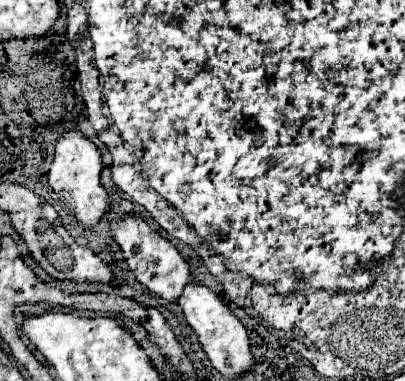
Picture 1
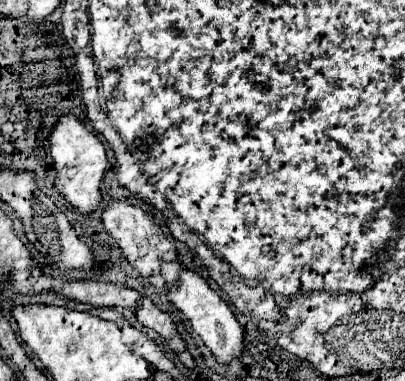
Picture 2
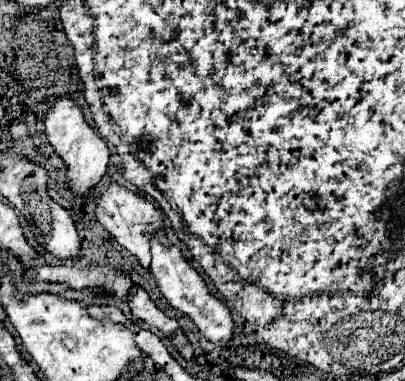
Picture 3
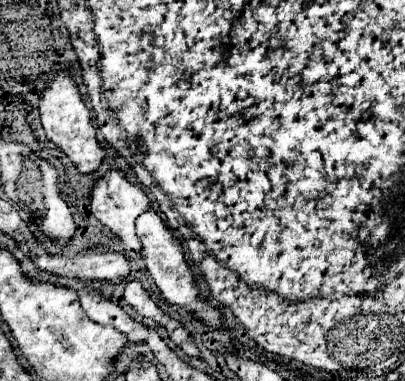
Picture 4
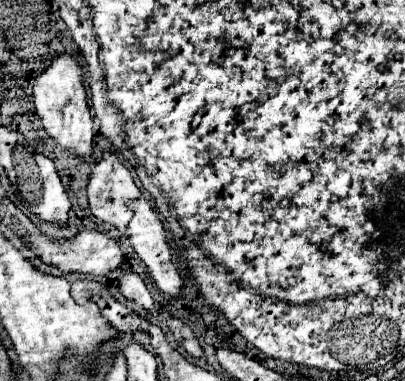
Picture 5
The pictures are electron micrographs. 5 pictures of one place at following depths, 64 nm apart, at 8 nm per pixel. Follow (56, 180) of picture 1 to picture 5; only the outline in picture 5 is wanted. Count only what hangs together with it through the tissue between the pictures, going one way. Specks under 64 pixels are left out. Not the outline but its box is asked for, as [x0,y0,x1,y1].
[32,54,94,156]

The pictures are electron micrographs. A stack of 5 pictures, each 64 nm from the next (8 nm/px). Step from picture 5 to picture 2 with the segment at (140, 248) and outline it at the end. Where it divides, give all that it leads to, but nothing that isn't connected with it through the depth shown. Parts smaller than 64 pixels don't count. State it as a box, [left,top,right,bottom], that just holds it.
[160,260,244,364]

